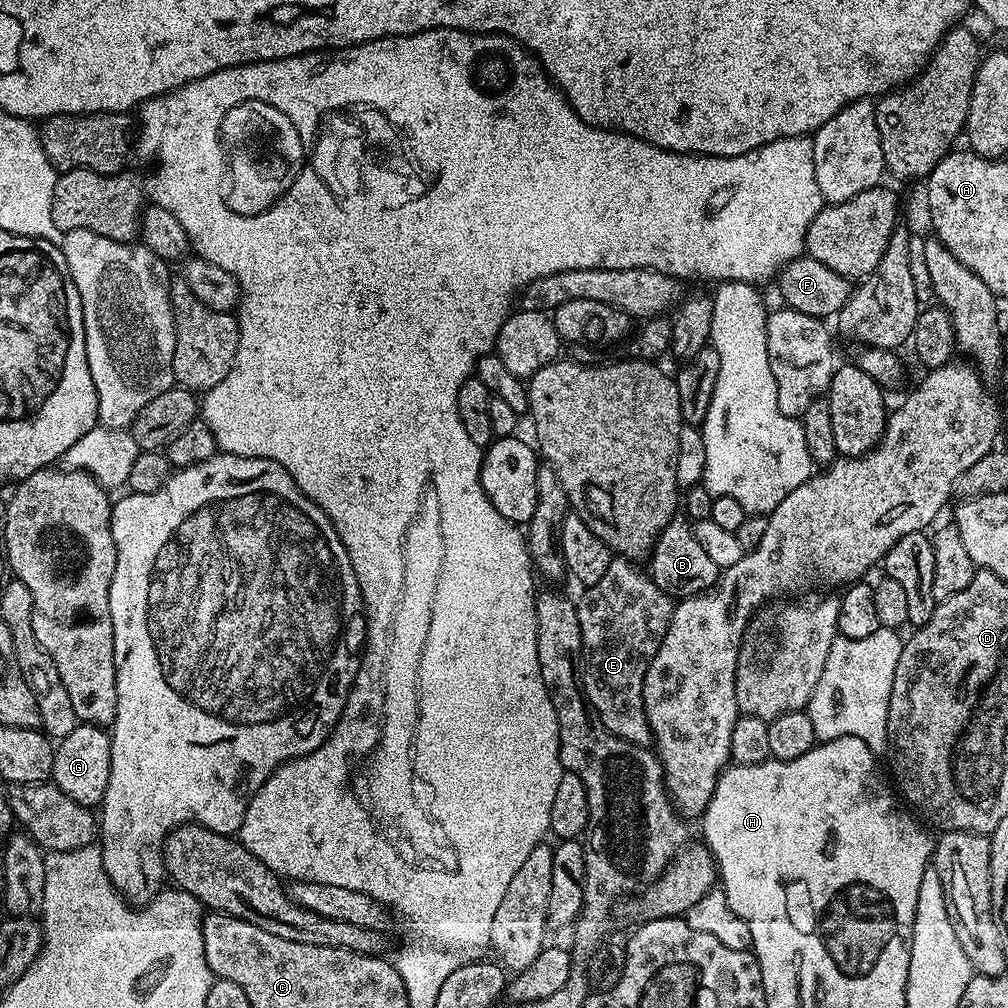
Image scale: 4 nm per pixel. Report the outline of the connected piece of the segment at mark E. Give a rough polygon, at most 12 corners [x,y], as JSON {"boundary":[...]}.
{"boundary":[[613,558],[575,601],[582,691],[602,726],[652,744],[646,670],[673,597]]}

